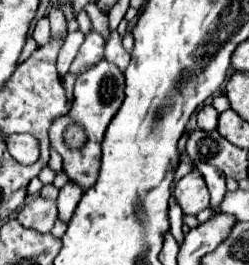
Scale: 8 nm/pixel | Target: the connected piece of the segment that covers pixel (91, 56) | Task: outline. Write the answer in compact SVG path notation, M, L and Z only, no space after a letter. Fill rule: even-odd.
M90 31L86 35L86 39L84 39L84 43L82 43L82 47L80 47L80 51L78 51L78 55L76 55L70 71L78 73L84 67L100 61L102 57L104 57L104 39L96 31Z

